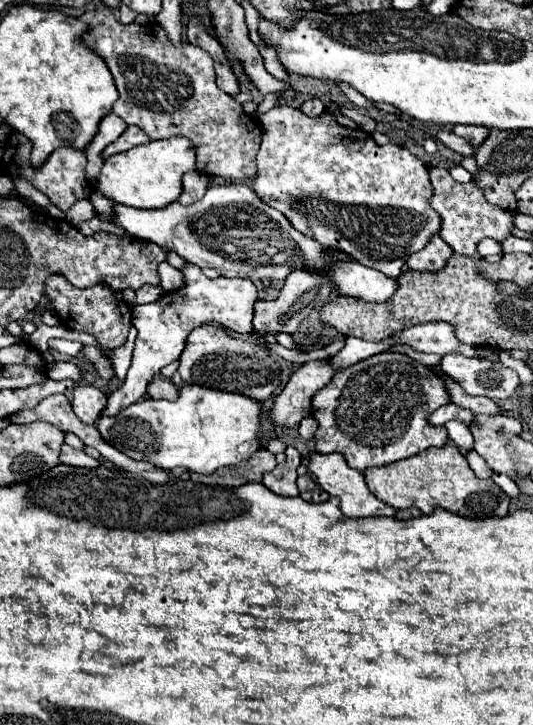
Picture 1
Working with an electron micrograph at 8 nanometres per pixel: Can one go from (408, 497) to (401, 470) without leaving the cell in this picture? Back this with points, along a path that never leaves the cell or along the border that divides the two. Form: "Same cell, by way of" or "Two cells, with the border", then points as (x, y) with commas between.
Same cell, by way of (404, 492)

